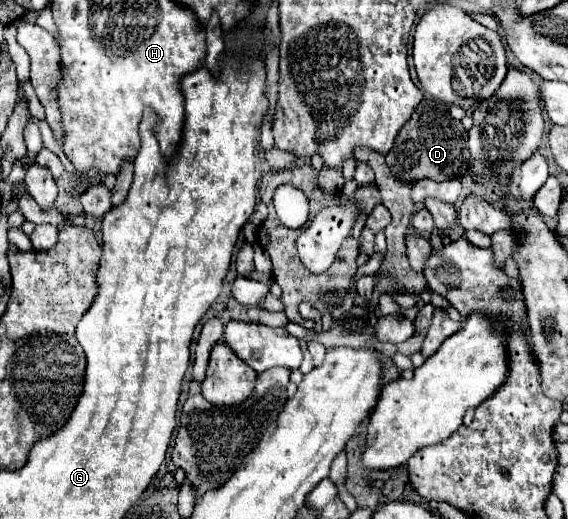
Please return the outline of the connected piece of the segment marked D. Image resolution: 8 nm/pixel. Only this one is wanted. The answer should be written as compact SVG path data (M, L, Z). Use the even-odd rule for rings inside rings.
M425 98L411 118L403 124L399 130L393 148L385 156L389 170L393 176L401 178L403 182L415 182L415 180L435 180L435 182L445 182L453 178L461 178L469 170L469 150L467 150L467 130L459 120L453 120L449 116L449 106Z

